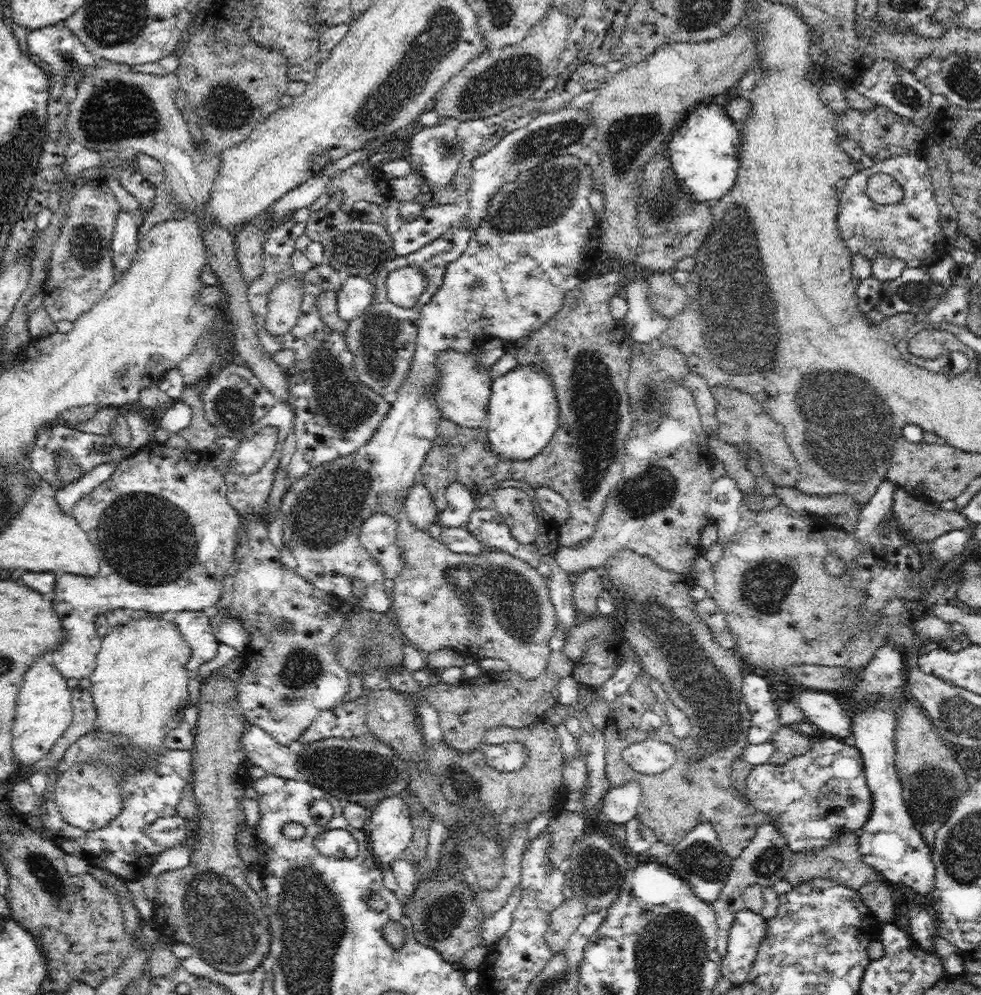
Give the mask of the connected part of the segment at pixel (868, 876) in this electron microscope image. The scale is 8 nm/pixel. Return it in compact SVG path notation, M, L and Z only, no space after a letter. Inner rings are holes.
M848 831L829 846L826 846L821 852L806 853L803 851L794 853L785 879L795 887L802 882L810 882L815 878L827 878L856 890L862 888L868 882L878 881L878 871L866 864L860 853L859 838L859 834Z

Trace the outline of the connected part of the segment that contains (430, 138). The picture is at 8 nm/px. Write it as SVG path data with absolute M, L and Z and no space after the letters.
M440 117L437 125L424 127L417 134L412 135L409 142L409 153L406 157L411 161L413 168L425 178L427 183L425 188L432 191L436 188L446 188L446 184L450 184L463 156L461 142L455 132L456 127L450 128L448 119L450 118Z

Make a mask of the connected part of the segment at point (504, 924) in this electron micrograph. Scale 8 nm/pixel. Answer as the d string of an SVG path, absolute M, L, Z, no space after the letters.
M521 886L512 890L507 904L490 917L484 918L481 924L481 945L493 947L508 931L512 924L512 912L516 910L521 897Z

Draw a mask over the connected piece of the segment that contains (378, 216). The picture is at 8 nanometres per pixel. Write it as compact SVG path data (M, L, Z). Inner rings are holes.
M568 103L560 109L538 114L524 128L518 128L504 138L500 138L500 142L492 150L475 158L470 188L464 198L458 202L423 208L410 222L404 220L399 213L400 201L389 197L379 205L375 202L358 201L353 206L352 215L368 222L384 223L386 231L392 237L392 250L397 255L407 255L420 250L422 246L426 246L428 242L432 242L452 226L463 226L473 232L486 218L490 196L500 192L504 183L512 182L518 174L532 170L534 166L548 158L560 154L576 154L582 148L594 144L596 129L589 117L590 108L578 111L566 107L567 105Z

